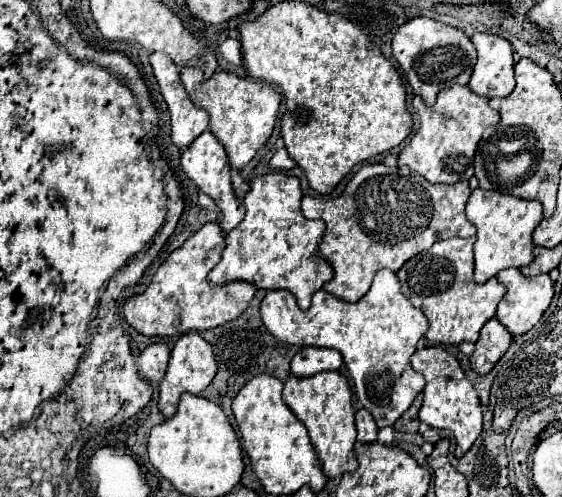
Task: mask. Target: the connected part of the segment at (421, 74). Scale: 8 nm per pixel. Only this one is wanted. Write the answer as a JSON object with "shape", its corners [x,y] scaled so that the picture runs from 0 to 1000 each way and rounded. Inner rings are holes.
{"shape":[[[740,32],[708,56],[698,76],[698,109],[719,141],[737,189],[747,193],[758,213],[772,209],[776,189],[786,177],[833,169],[847,129],[847,97],[822,60],[765,40],[758,32]]]}

